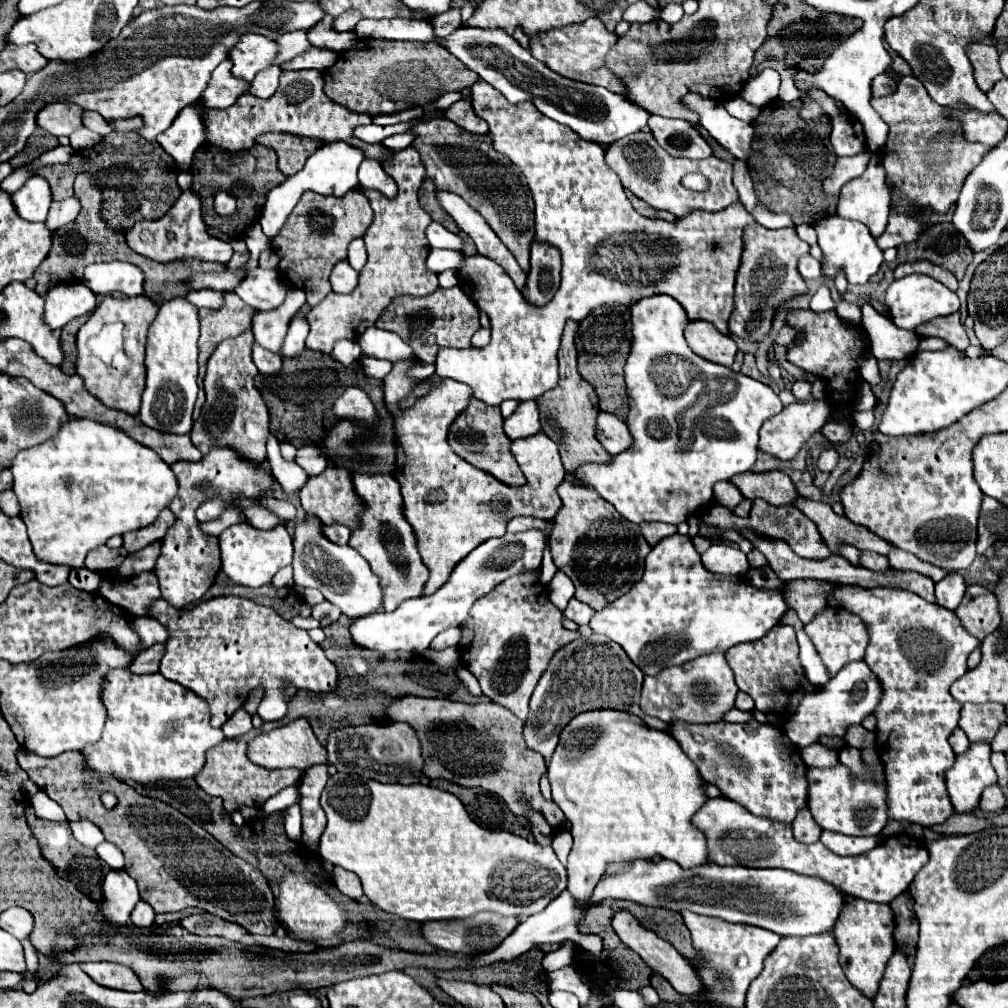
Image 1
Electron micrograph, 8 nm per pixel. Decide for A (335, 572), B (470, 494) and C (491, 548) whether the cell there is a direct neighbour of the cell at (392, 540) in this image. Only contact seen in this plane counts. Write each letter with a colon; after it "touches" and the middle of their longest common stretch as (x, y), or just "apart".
A: touches (372, 570)
B: touches (412, 532)
C: touches (402, 602)

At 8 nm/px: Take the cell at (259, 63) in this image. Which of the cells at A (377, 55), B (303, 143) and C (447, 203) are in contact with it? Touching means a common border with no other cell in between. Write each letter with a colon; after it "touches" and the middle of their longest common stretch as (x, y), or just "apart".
A: apart
B: apart
C: apart

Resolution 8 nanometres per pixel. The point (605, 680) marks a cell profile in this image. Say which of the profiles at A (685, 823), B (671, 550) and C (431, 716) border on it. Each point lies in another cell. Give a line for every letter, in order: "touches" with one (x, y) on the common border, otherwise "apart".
A: touches (612, 709)
B: touches (630, 658)
C: touches (527, 744)

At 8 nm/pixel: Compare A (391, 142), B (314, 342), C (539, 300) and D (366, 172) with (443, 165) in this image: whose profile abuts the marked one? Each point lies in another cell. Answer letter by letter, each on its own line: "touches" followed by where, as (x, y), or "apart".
A: touches (415, 138)
B: touches (420, 158)
C: touches (529, 256)
D: apart

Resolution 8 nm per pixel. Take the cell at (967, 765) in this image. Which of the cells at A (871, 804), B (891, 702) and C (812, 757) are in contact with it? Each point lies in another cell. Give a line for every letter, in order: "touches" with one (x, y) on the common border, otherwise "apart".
A: apart
B: touches (946, 785)
C: apart

